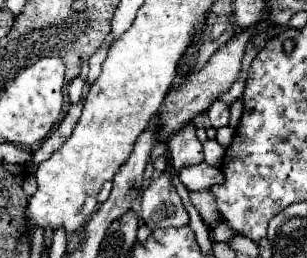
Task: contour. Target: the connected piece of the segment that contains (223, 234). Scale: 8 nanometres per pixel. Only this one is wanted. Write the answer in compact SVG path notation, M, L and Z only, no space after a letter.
M221 222L213 229L213 240L217 242L228 242L235 235L235 232L224 222Z

